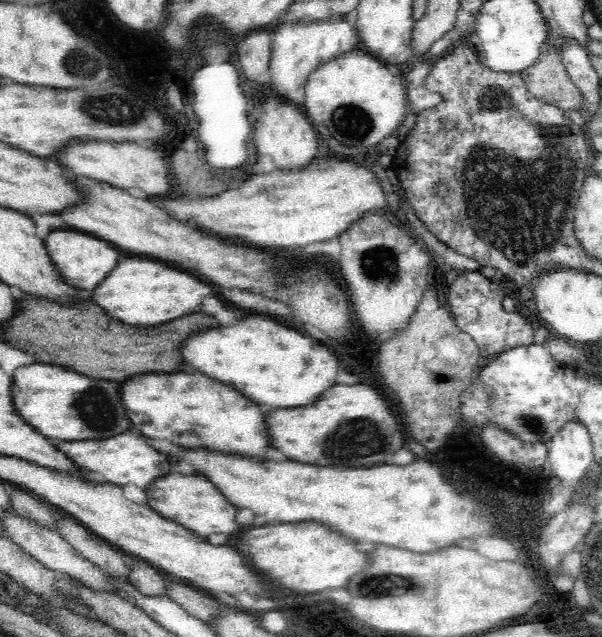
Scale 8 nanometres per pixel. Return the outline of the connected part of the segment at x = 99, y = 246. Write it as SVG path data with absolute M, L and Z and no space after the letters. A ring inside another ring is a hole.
M58 230L52 232L44 238L47 247L47 253L54 259L55 266L58 267L59 273L63 275L71 286L78 289L92 291L106 278L112 269L119 264L120 252L118 248L112 247L112 244L105 242L103 239L95 238L92 235L86 235L83 232L66 232Z

